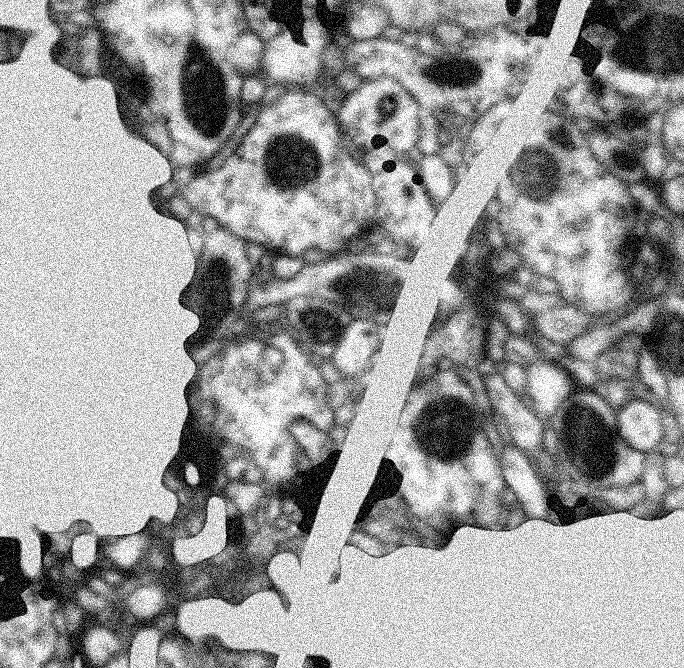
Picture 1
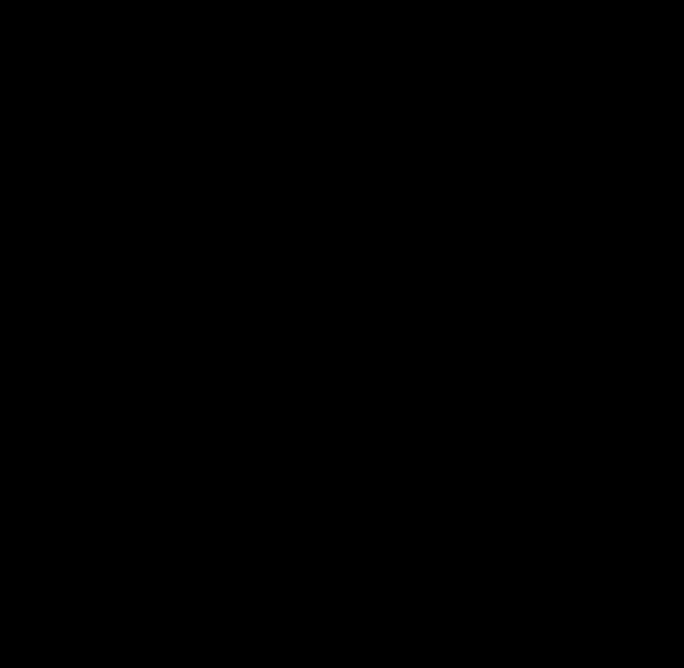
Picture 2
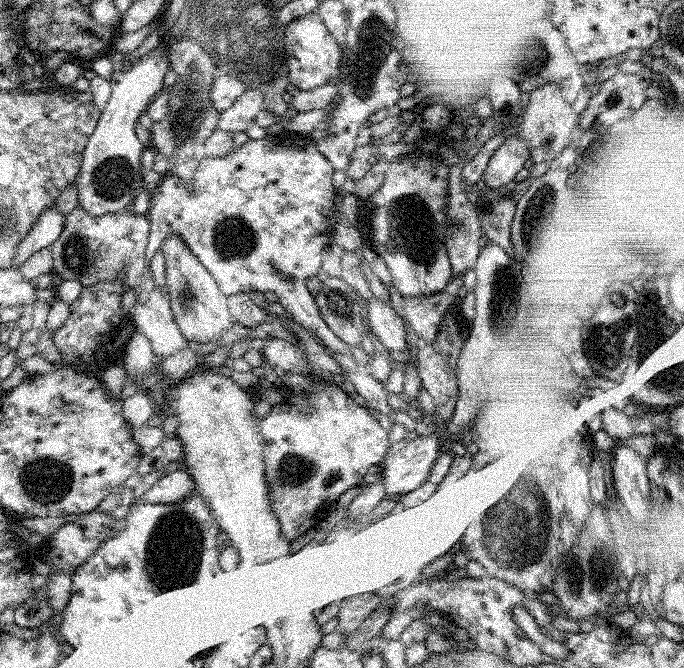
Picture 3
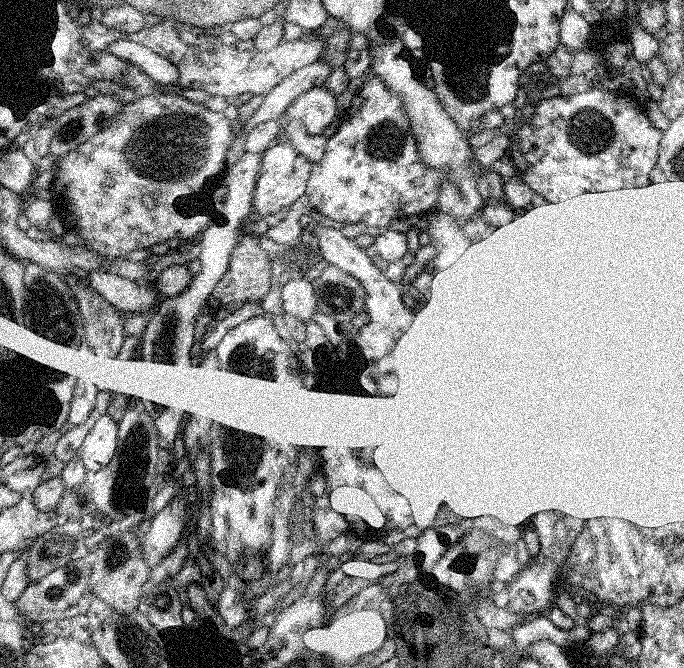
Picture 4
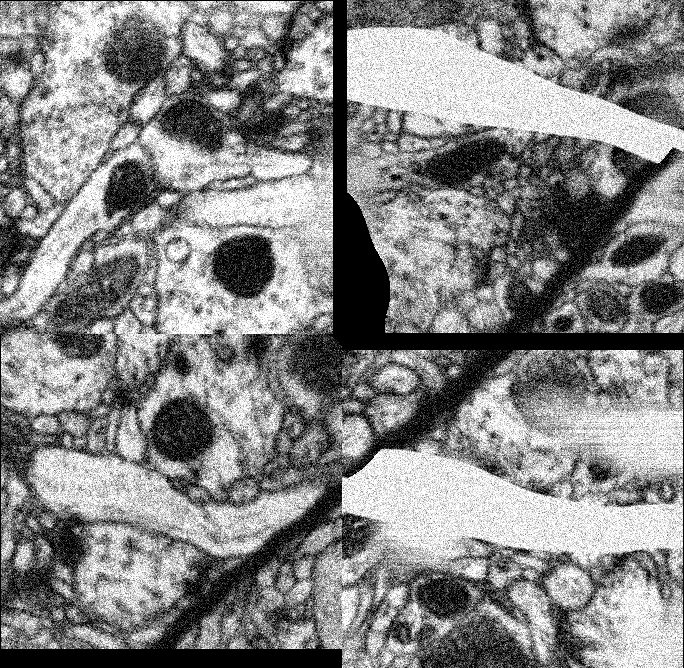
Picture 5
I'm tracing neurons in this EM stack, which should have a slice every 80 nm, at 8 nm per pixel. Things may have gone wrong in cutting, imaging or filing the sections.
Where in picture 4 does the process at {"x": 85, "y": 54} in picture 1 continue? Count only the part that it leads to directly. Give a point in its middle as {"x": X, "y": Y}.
{"x": 575, "y": 32}

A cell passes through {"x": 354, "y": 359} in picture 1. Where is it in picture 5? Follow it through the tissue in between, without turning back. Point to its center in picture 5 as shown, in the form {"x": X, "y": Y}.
{"x": 396, "y": 379}

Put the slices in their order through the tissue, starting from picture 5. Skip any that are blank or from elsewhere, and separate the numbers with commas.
5, 3, 4, 1

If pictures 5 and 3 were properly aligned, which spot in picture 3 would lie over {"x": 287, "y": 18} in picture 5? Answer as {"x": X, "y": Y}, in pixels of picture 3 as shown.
{"x": 2, "y": 387}

